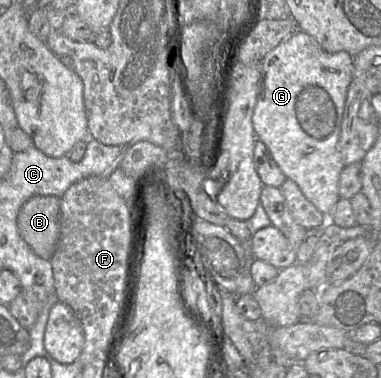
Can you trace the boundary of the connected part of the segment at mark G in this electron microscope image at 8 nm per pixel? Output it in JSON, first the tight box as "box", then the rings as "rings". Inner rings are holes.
{"box":[253,31,353,216],"rings":[[[297,31],[291,37],[280,43],[273,50],[268,52],[260,62],[261,80],[260,89],[257,96],[256,105],[253,112],[253,128],[257,139],[261,140],[270,151],[273,159],[278,164],[284,175],[293,180],[303,195],[324,215],[329,216],[334,210],[339,196],[339,178],[345,163],[338,150],[338,141],[341,131],[341,124],[343,120],[344,107],[347,97],[348,87],[352,81],[353,76],[353,56],[345,51],[336,53],[328,53],[324,51],[319,43],[305,32]]]}

